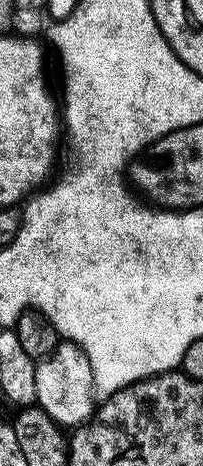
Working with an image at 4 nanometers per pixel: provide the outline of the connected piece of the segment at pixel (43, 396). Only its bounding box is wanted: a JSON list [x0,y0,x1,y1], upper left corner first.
[35,341,95,429]

